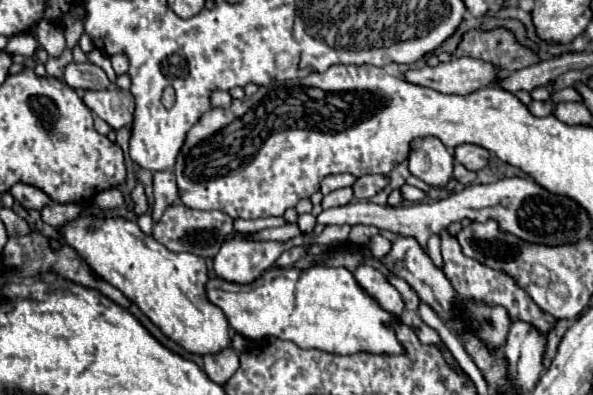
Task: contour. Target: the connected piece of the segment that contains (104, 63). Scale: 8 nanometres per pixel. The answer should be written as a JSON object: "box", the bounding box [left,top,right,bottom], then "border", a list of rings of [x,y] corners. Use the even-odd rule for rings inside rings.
{"box":[87,49,115,83],"border":[[[93,49],[93,51],[89,51],[87,53],[87,59],[91,61],[91,63],[95,63],[95,65],[99,65],[105,73],[107,73],[107,77],[115,83],[115,71],[113,71],[113,67],[111,67],[111,61],[109,61],[109,57],[101,51],[101,49]]]}

